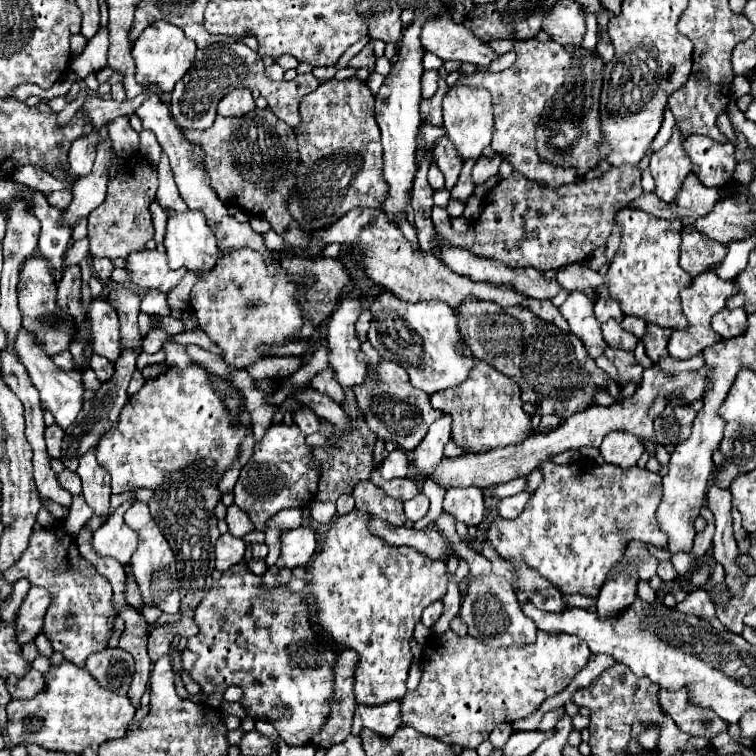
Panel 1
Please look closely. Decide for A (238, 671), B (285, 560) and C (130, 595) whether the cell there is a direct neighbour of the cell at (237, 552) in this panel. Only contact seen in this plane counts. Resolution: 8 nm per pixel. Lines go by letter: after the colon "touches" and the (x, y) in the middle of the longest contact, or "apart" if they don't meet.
A: touches (232, 566)
B: apart
C: apart

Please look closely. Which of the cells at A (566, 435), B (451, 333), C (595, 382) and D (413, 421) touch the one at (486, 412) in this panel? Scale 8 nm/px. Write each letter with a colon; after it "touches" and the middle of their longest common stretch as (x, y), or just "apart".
A: touches (500, 447)
B: touches (458, 384)
C: touches (510, 379)
D: touches (434, 407)

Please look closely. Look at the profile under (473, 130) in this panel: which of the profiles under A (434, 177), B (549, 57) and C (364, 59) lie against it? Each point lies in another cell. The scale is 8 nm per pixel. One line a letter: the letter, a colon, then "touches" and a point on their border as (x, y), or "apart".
A: apart
B: touches (491, 104)
C: apart

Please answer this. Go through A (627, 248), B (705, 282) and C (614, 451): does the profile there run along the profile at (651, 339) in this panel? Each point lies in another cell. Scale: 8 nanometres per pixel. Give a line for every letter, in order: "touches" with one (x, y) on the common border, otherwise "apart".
A: touches (660, 325)
B: touches (668, 344)
C: apart

